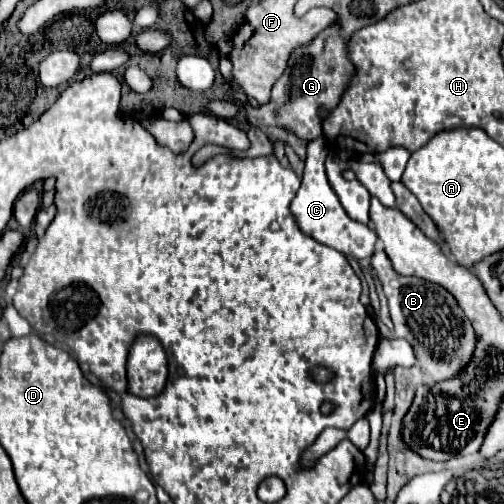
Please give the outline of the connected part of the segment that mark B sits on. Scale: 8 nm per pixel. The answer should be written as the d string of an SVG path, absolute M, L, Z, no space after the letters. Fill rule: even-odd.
M378 248L372 256L372 268L376 270L388 298L390 316L394 322L392 336L410 340L418 356L418 364L424 366L424 370L434 380L454 376L464 366L464 362L470 360L472 348L476 344L474 328L462 314L462 308L456 304L456 300L442 286L436 286L422 278L398 274L382 248Z

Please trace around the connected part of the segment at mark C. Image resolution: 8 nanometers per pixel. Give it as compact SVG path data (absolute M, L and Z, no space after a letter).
M320 136L312 142L308 142L308 154L306 154L306 166L304 166L304 174L302 174L302 186L296 194L296 198L292 200L292 214L298 222L298 226L302 228L302 232L306 232L308 236L312 236L314 240L346 254L346 256L354 256L354 258L370 258L376 250L376 242L378 236L372 228L368 228L366 224L360 224L356 220L352 220L344 208L340 208L340 200L336 200L336 194L332 192L326 172L324 172L324 162L328 156L328 142Z

